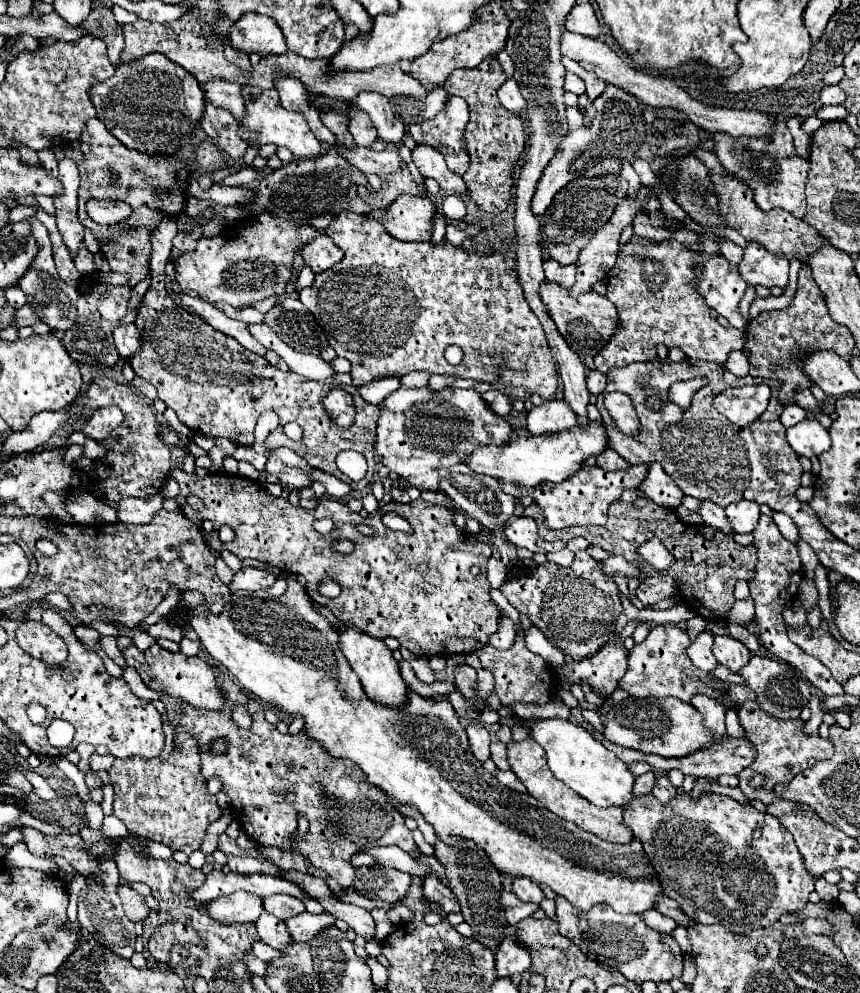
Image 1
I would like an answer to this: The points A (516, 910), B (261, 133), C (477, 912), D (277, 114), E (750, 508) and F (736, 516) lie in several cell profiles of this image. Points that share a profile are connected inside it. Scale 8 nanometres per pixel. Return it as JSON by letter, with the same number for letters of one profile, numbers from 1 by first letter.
{"A":1,"B":2,"C":3,"D":2,"E":4,"F":4}

